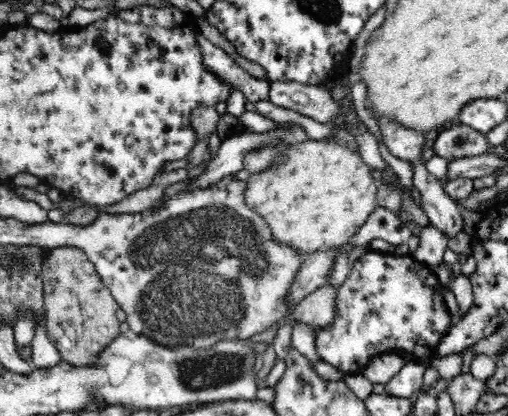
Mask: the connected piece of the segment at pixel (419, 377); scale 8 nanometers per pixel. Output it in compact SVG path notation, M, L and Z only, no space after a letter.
M406 362L386 384L386 394L396 398L414 398L422 390L424 372L428 368L422 362Z

